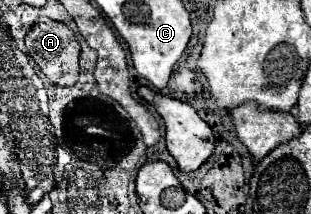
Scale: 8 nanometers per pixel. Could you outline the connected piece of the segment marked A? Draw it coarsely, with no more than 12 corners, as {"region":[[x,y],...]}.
{"region":[[40,16],[26,48],[52,84],[76,84],[80,44]]}

